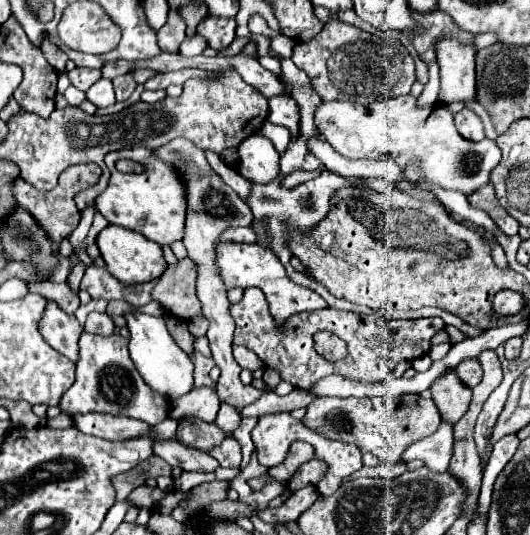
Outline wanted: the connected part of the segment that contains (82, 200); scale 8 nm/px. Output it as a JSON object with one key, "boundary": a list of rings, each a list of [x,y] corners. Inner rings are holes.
{"boundary":[[[103,169],[103,175],[101,175],[99,183],[97,183],[95,187],[91,187],[91,189],[87,189],[87,191],[83,191],[83,193],[79,193],[79,195],[77,195],[79,209],[83,211],[85,207],[91,207],[91,205],[95,205],[95,197],[97,197],[99,193],[103,193],[103,191],[105,191],[107,183],[109,183],[109,169]]]}

